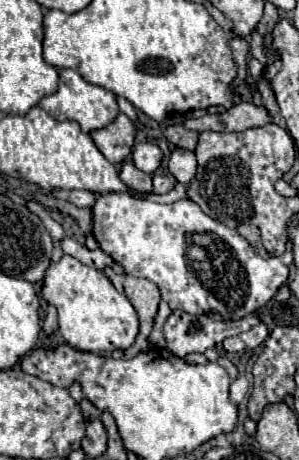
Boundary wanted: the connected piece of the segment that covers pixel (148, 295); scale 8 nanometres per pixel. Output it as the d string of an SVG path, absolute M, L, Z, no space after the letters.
M125 277L123 287L125 287L125 295L131 301L131 305L135 307L135 311L139 315L139 323L141 323L137 341L123 355L123 359L131 359L137 353L143 353L147 349L155 349L155 345L149 341L149 335L153 331L153 323L155 323L159 301L161 301L161 293L159 293L159 287L151 281L147 281L147 279Z

